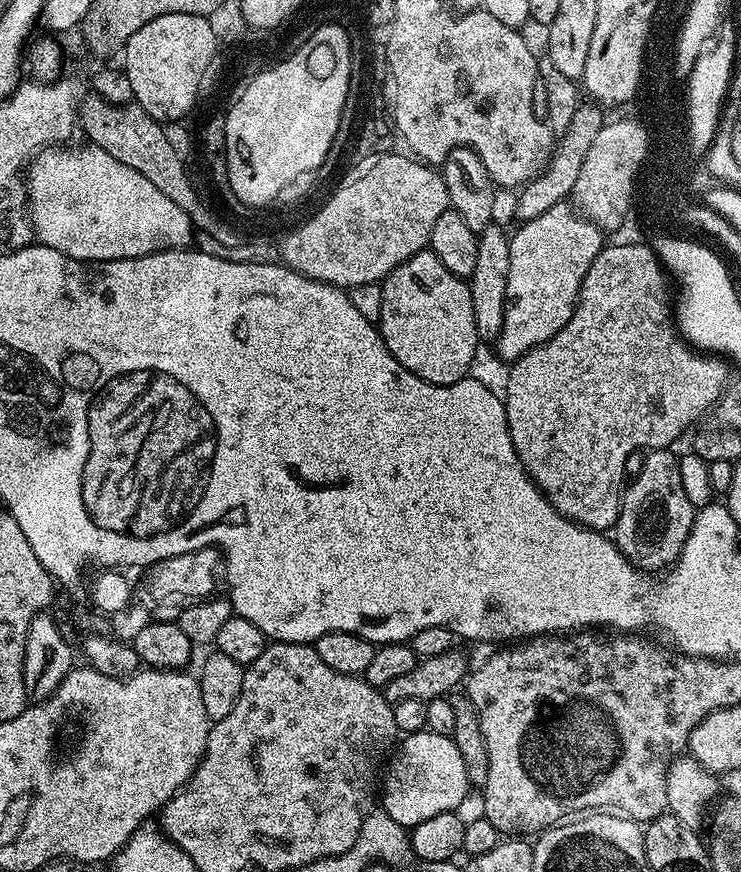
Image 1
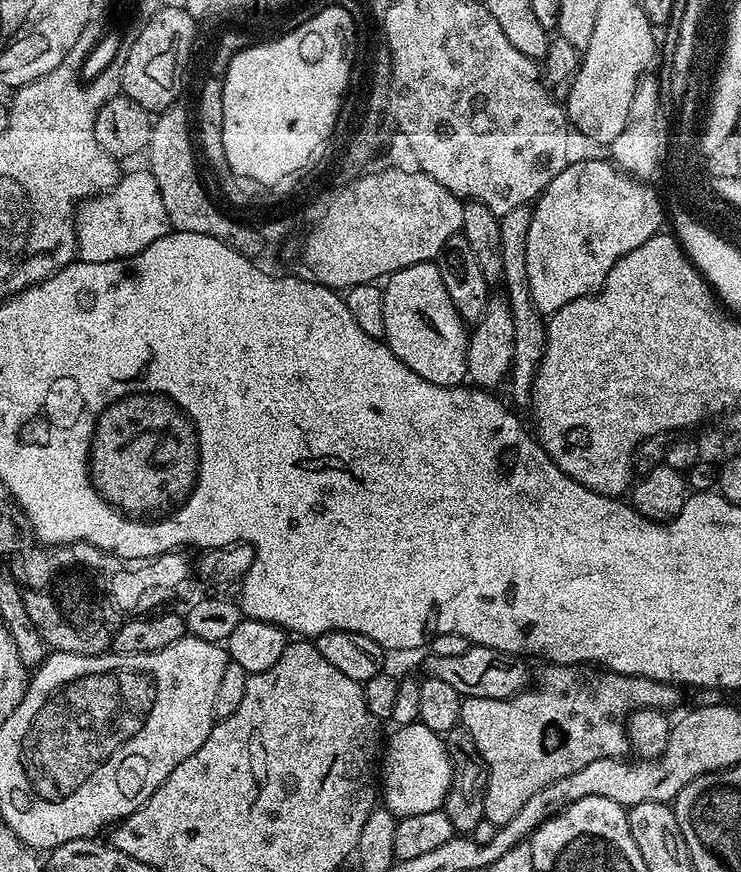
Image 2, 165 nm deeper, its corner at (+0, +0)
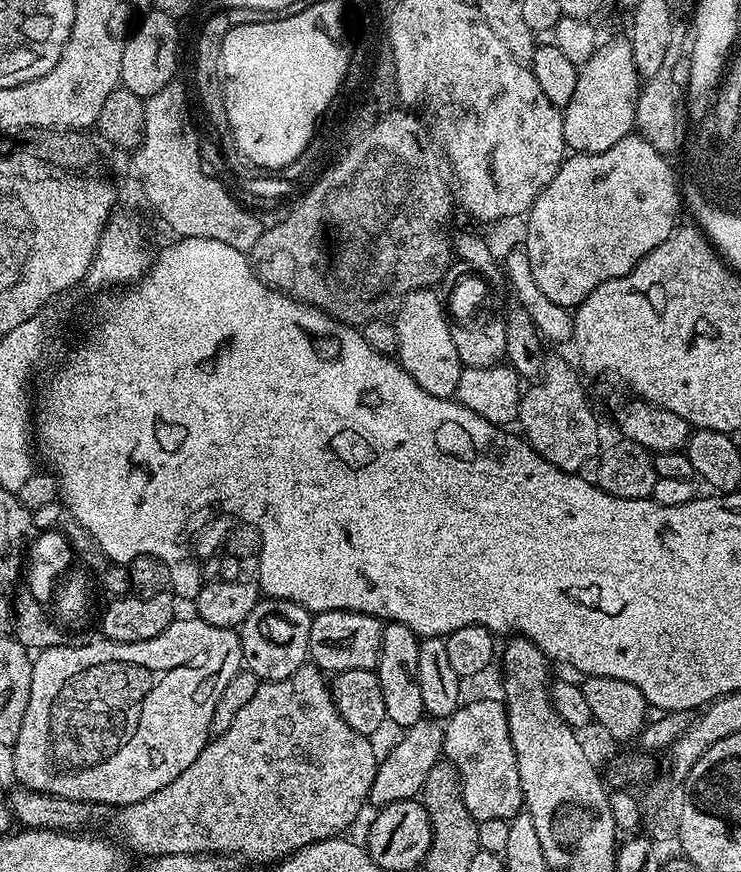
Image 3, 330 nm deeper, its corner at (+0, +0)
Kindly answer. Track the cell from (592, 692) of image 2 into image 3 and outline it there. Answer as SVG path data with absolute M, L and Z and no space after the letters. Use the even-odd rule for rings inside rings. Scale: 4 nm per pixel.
M499 699L461 703L444 724L443 755L456 767L466 810L470 810L477 822L486 818L509 821L521 811L524 795L520 789L514 746L510 742L508 714Z

